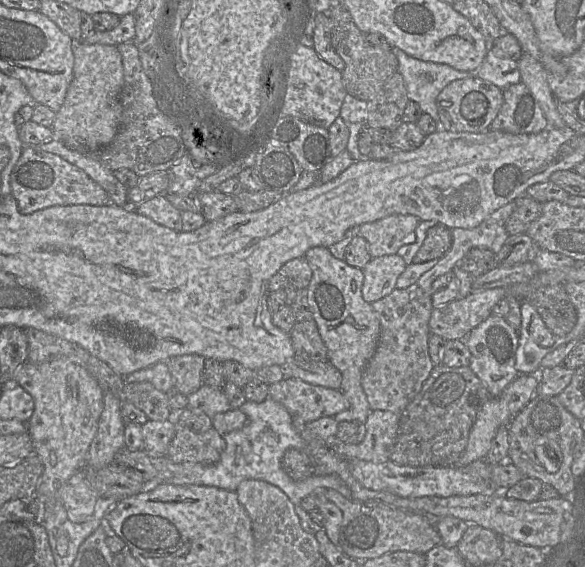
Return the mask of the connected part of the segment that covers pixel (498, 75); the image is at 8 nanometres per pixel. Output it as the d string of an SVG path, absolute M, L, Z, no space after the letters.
M490 44L486 58L472 74L496 85L501 90L521 82L518 63L508 58L499 58L491 50L493 46L494 44Z

